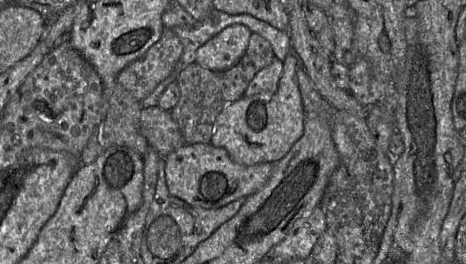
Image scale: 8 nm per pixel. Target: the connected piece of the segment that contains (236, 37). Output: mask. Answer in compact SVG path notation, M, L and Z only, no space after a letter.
M246 25L228 26L198 48L195 62L213 71L229 69L244 55L251 34L252 32Z

